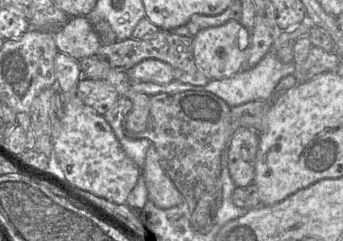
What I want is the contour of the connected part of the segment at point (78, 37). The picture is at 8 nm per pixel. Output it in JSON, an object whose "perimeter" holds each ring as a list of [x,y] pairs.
{"perimeter":[[[71,17],[53,39],[59,52],[80,61],[95,56],[102,43],[86,17]]]}

